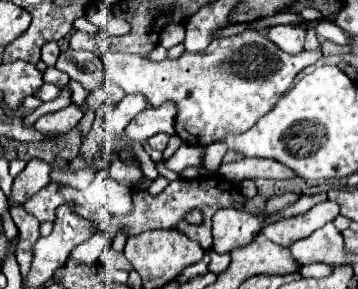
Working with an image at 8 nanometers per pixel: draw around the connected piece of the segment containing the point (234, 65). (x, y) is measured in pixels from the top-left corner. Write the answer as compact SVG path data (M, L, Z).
M244 30L242 34L230 36L230 38L216 38L210 42L210 46L204 52L184 52L176 60L160 60L150 62L144 56L134 54L114 54L106 52L102 56L104 68L108 70L108 80L118 84L124 94L144 94L148 100L148 106L158 108L160 104L174 102L178 108L176 114L176 134L192 146L208 146L214 142L220 142L226 134L242 134L250 130L262 114L268 112L276 104L276 100L292 86L298 72L302 72L306 66L314 64L318 58L322 58L322 52L308 52L308 56L294 56L286 54L276 44L272 44L264 32L260 30Z

